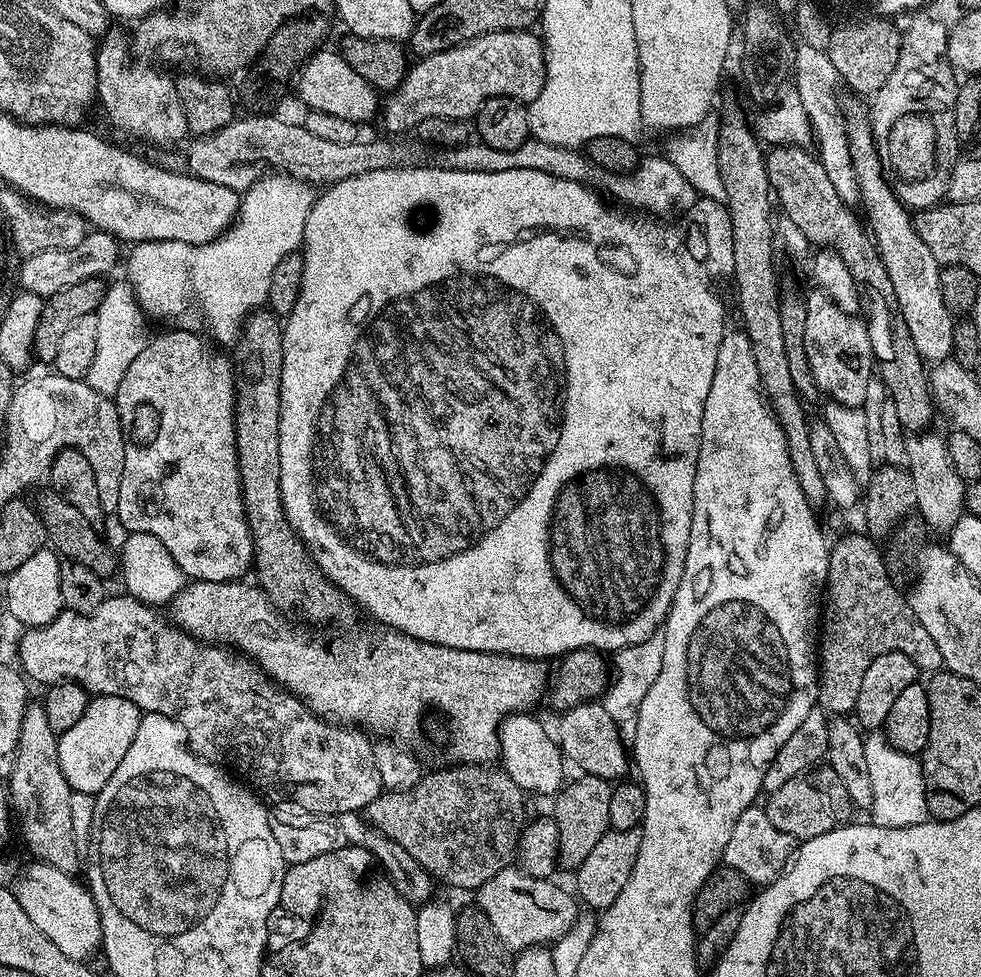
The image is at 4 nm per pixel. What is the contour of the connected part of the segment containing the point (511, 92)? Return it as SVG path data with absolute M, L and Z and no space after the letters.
M516 29L480 35L415 61L399 87L385 97L380 121L390 131L387 133L404 134L430 117L467 121L494 97L514 98L529 104L541 93L544 68L543 41L537 33Z

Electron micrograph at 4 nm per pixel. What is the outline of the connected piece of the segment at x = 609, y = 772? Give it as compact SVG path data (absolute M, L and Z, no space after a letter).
M583 702L567 708L559 713L560 721L554 727L554 736L560 745L561 752L569 761L572 760L580 767L581 773L589 776L603 776L609 782L619 781L630 772L630 756L626 744L619 740L621 737L608 736L604 740L604 732L617 731L616 724L605 711L603 703Z

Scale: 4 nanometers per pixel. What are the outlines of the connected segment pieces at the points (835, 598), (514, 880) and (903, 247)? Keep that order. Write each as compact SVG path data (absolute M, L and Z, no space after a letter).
M861 534L844 536L830 548L826 603L822 608L822 643L818 648L818 704L828 714L848 714L855 709L862 674L866 674L870 662L874 662L878 654L906 654L906 658L910 658L910 662L914 662L920 670L936 670L942 665L938 645L934 638L930 638L926 626L922 626L922 622L918 622L912 613L905 593L892 583L888 568L884 565L884 553L879 547L876 549L876 544L873 537Z
M509 866L494 874L490 882L475 893L475 903L490 918L494 934L504 945L519 954L528 948L552 946L574 926L578 917L578 900L571 891L563 892L551 879L534 878L516 866Z
M864 114L849 115L846 123L850 158L854 166L854 174L858 178L859 203L864 204L864 212L868 215L866 224L870 229L871 239L874 241L881 262L885 264L890 283L894 286L896 308L906 320L907 329L910 330L914 345L918 348L918 354L923 361L939 362L949 359L954 346L956 324L952 312L946 310L946 301L942 298L940 281L942 266L936 261L934 254L930 254L922 238L918 238L909 209L892 192L892 185L885 176L876 152L869 117Z

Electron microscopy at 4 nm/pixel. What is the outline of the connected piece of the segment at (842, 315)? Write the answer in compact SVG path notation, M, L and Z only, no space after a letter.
M812 290L806 296L806 358L810 358L811 373L819 391L833 404L861 407L866 390L874 383L874 357L871 350L868 325L859 315L842 310L825 292Z

